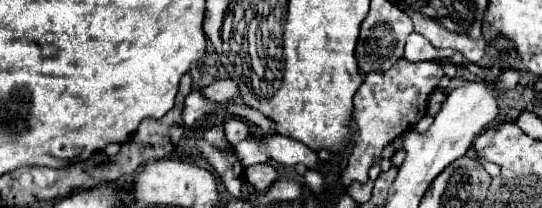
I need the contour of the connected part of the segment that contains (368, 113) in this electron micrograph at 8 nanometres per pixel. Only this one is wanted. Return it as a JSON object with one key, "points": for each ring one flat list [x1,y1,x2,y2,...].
{"points":[[398,59,388,71,370,71,366,75,366,81,354,97,354,123,358,125,358,133,348,167,340,175,344,187,350,187,354,181,368,181,368,169,380,159,382,149,396,137,410,131,424,117,428,109,428,95,436,89,442,77,444,71,436,61,408,63,404,59]]}

